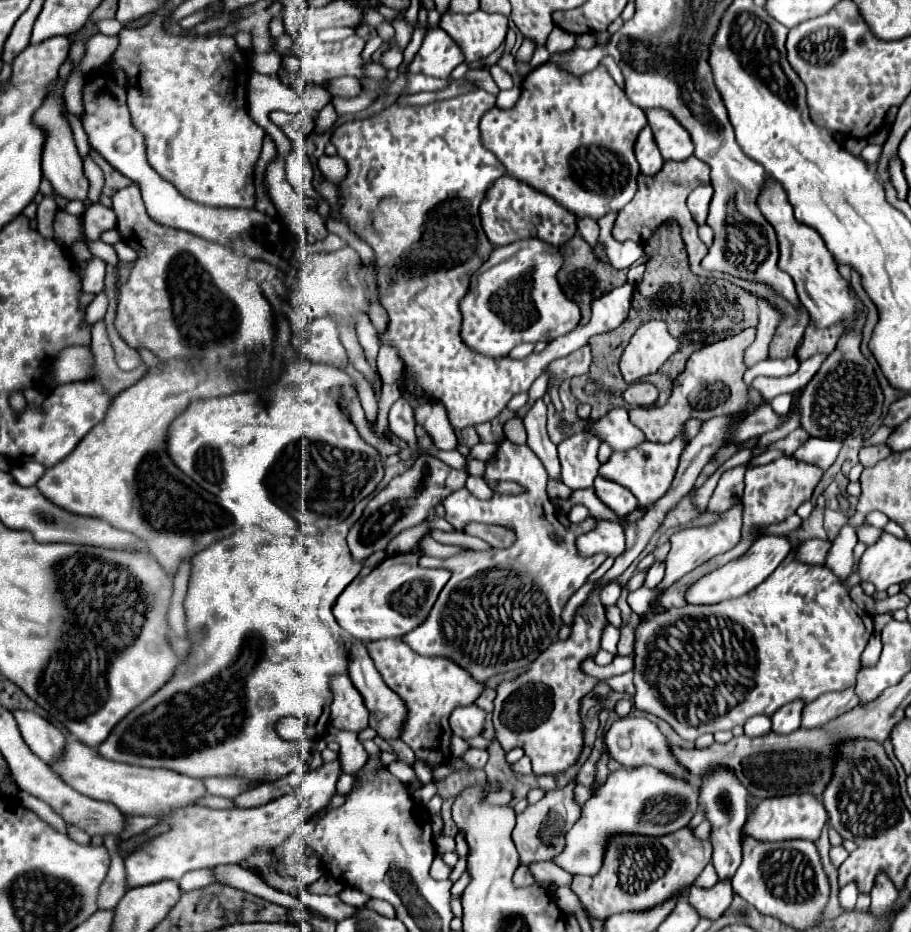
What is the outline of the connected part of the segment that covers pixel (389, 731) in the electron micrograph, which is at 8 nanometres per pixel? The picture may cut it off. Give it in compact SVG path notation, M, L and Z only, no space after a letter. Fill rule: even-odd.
M348 636L348 642L350 642L350 650L354 650L354 652L350 652L352 658L350 658L350 674L348 676L350 676L352 684L358 688L358 692L362 694L366 708L370 710L370 728L374 728L384 740L400 738L400 728L404 728L404 720L408 720L408 708L404 708L404 702L400 700L400 696L396 696L396 692L392 692L382 682L378 670L372 664L372 658L366 652L366 646L358 640L354 640L352 636Z

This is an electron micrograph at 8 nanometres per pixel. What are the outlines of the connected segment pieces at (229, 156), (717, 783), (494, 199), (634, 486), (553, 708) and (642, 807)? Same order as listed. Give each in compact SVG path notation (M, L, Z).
M151 20L140 30L123 28L118 37L118 50L110 58L110 68L122 68L128 74L136 70L140 92L134 92L134 78L128 76L128 108L134 128L144 134L150 166L188 200L214 208L252 208L252 168L260 156L264 130L246 110L252 68L236 46L236 40L232 36L168 34L158 20Z
M712 768L708 776L700 778L700 808L706 816L706 820L712 824L710 840L712 840L712 864L718 872L718 878L732 878L736 868L742 860L742 848L740 848L740 830L744 826L744 820L748 818L748 792L744 792L744 786L736 780L736 774L730 768Z
M502 176L488 188L486 198L480 204L480 218L482 218L482 228L494 246L506 246L526 238L540 238L548 244L558 246L560 240L564 240L562 236L570 240L576 234L574 214L570 214L566 208L562 208L542 192L536 192L528 184L510 176Z
M688 420L688 424L684 424L684 430L680 432L680 436L676 436L674 440L670 440L666 444L642 442L640 446L636 446L628 452L614 452L608 458L608 462L600 466L598 476L628 488L638 498L640 506L652 506L670 488L670 482L678 468L678 458L680 458L682 450L688 446L688 442L692 440L692 436L696 436L696 432L700 432L702 424L704 424L702 420Z
M598 590L588 596L588 600L576 610L572 634L568 640L552 644L530 670L516 680L502 682L496 688L496 700L492 721L496 728L496 738L508 752L516 746L524 748L526 756L532 760L532 770L536 774L558 774L572 766L582 750L582 724L578 716L580 698L588 694L598 678L588 676L582 670L582 662L594 658L600 650L602 632L608 624L606 610L598 598Z
M632 768L616 770L608 780L590 796L582 806L580 820L566 836L564 852L552 860L572 876L596 876L604 862L608 840L618 834L642 834L642 836L666 836L688 824L698 810L698 788L692 784L666 776L656 768Z

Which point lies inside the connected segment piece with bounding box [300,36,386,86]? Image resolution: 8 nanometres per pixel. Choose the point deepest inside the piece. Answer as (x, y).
(323, 63)

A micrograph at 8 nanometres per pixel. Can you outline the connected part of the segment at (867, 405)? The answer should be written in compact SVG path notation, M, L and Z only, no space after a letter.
M768 178L768 184L758 198L758 206L778 234L778 266L792 276L800 302L808 310L810 320L820 328L828 328L832 324L844 324L845 328L834 352L828 354L820 370L814 374L814 386L806 386L800 390L796 402L800 414L800 428L804 428L814 438L846 440L866 436L880 420L884 406L884 394L874 374L874 366L860 352L862 328L866 324L868 308L856 296L852 284L838 272L838 264L832 252L828 252L822 236L814 228L804 226L794 218L786 192L774 178Z

